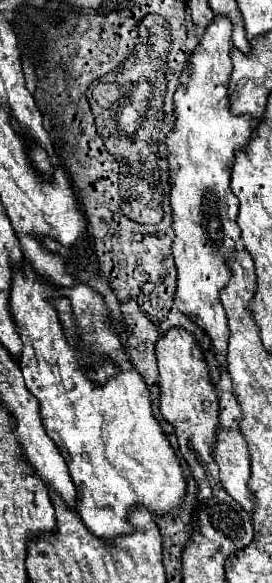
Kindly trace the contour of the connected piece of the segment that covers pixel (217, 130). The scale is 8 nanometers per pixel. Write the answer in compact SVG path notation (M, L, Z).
M214 16L178 78L180 84L174 92L174 128L166 136L172 228L176 234L172 256L178 268L174 306L210 334L222 370L226 368L230 330L224 306L220 304L220 290L232 276L224 260L236 250L236 240L240 238L240 228L236 224L238 198L230 188L230 170L234 152L244 148L252 138L252 118L234 116L228 104L228 82L232 74L230 48L230 18Z

